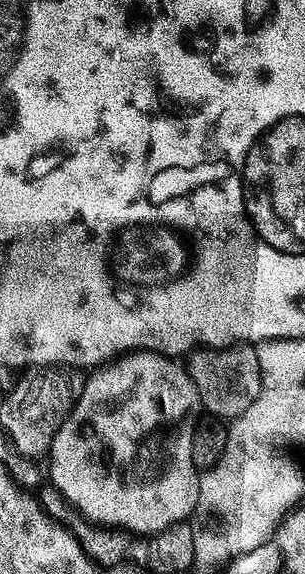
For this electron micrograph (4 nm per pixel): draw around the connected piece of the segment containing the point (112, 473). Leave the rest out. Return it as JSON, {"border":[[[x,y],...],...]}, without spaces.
{"border":[[[134,350],[113,359],[112,362],[104,363],[86,377],[85,387],[79,396],[79,400],[73,405],[73,411],[65,418],[59,432],[55,432],[55,440],[47,455],[47,463],[49,462],[49,470],[47,466],[48,481],[55,488],[59,488],[61,495],[79,512],[83,512],[83,516],[90,522],[95,522],[98,526],[112,526],[121,530],[128,530],[137,536],[140,536],[140,534],[152,536],[171,524],[192,519],[193,510],[199,500],[199,484],[201,483],[198,468],[191,460],[191,440],[195,429],[193,417],[196,416],[197,410],[199,414],[202,405],[201,397],[191,380],[188,369],[182,363],[180,366],[177,362],[180,361],[164,354],[156,354],[150,350]]]}

